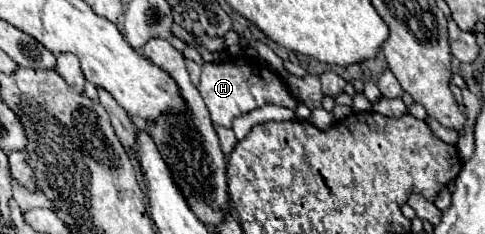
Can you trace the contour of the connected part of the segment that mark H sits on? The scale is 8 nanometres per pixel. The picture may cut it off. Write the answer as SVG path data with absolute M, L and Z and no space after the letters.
M241 59L235 63L205 63L201 67L199 93L211 113L211 119L221 127L231 127L233 119L269 103L289 109L295 109L297 105L297 99L289 93L287 87L283 87L283 81L265 65L251 59Z

